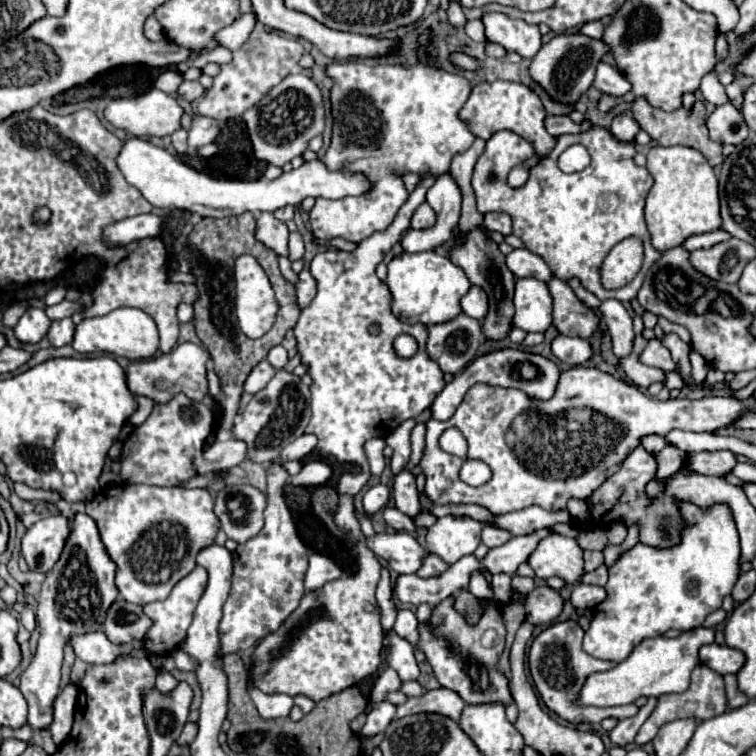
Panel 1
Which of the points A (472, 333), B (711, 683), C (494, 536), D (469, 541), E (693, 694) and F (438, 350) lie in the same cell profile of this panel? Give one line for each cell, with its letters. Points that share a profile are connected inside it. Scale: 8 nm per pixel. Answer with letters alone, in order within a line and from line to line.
A F
B E
C
D

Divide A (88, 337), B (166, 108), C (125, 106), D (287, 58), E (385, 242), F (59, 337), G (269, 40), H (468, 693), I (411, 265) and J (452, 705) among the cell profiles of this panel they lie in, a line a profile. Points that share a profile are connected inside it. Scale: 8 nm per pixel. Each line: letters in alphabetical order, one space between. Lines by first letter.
A
B C
D G
E
F
H
I
J

